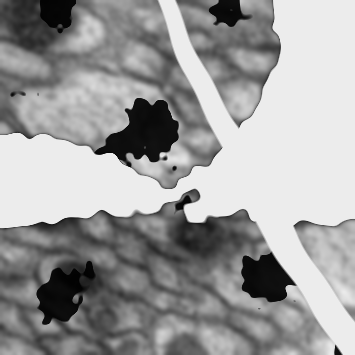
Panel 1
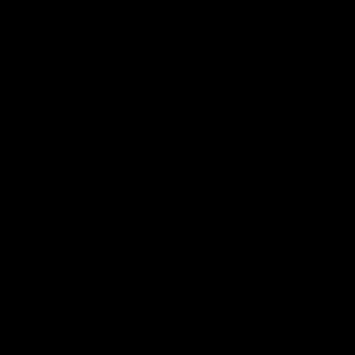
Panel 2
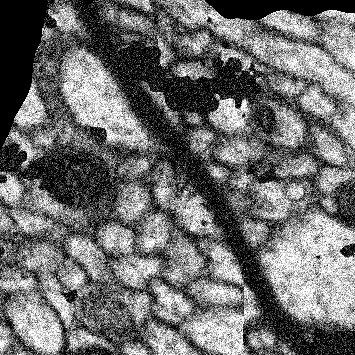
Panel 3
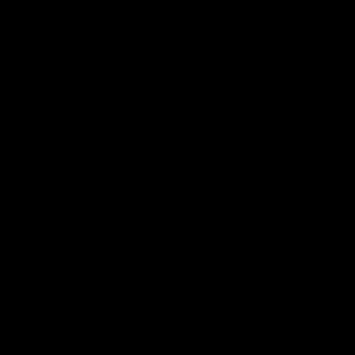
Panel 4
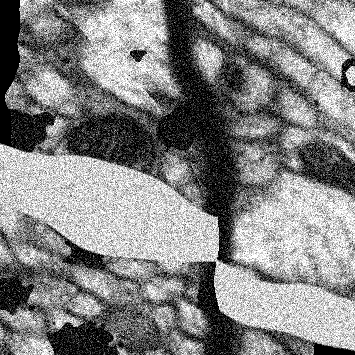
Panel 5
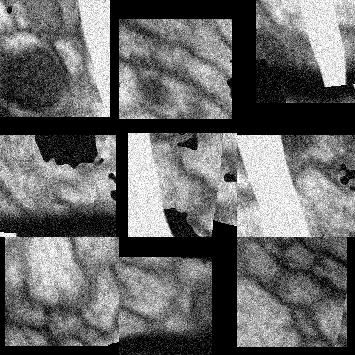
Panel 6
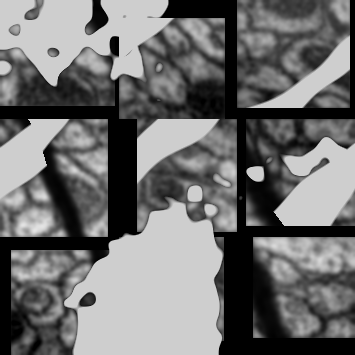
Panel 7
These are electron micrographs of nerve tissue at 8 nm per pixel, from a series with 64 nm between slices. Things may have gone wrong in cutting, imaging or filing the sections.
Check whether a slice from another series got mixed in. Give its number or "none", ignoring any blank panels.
none

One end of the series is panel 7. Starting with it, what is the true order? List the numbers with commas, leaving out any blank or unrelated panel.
7, 1, 6, 5, 3

